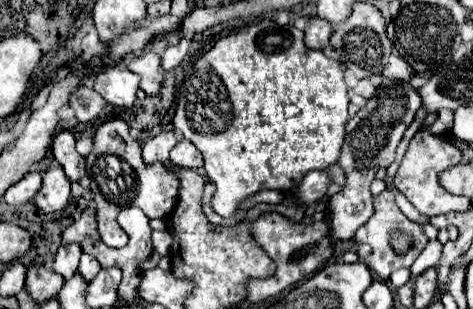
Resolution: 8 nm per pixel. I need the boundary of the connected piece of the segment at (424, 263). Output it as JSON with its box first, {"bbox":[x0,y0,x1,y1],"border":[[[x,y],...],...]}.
{"bbox":[410,241,442,281],"border":[[[430,241],[426,245],[426,249],[420,253],[420,257],[412,263],[410,267],[410,281],[414,281],[414,277],[418,277],[420,273],[424,273],[430,267],[436,267],[442,255],[442,243],[440,241]]]}

